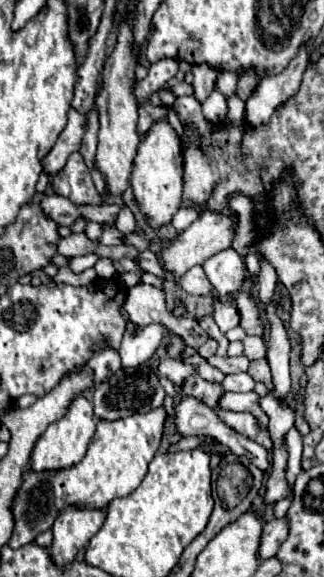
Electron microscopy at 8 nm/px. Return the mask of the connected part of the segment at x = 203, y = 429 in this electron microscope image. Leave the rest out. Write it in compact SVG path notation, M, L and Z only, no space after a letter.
M179 398L179 404L175 408L175 430L183 436L211 436L229 446L233 454L247 456L249 462L253 462L261 470L269 468L269 452L261 444L241 436L237 430L223 424L217 412L199 398Z

